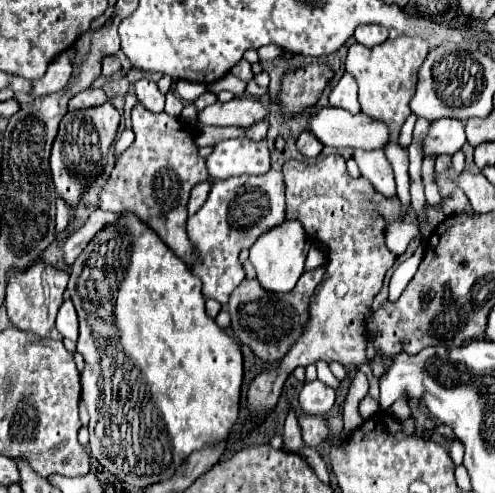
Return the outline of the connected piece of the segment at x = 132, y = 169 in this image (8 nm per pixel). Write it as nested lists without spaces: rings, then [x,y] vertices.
[[[137,104],[131,112],[131,120],[135,142],[119,156],[109,180],[99,194],[97,208],[117,214],[125,210],[133,212],[159,234],[159,238],[173,250],[175,256],[179,256],[187,266],[193,266],[199,262],[199,254],[195,254],[195,246],[191,246],[185,230],[185,222],[189,218],[187,200],[195,184],[209,180],[205,160],[197,154],[199,148],[193,142],[193,134],[189,134],[177,118],[165,112],[153,114]]]

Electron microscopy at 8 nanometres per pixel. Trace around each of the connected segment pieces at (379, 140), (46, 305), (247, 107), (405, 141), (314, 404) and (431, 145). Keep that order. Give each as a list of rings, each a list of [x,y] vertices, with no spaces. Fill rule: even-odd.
[[[323,108],[309,118],[309,130],[333,148],[361,148],[383,150],[389,142],[389,130],[383,122],[365,116],[363,112],[351,114],[343,108]]]
[[[37,260],[27,272],[17,272],[9,274],[9,284],[7,284],[7,298],[5,298],[5,308],[11,318],[11,322],[19,330],[33,332],[39,338],[53,338],[53,340],[63,340],[63,336],[55,328],[55,316],[59,306],[63,304],[63,292],[67,286],[69,274],[47,266],[43,260]]]
[[[233,98],[231,102],[215,102],[199,112],[201,124],[211,126],[235,126],[235,128],[251,128],[253,124],[267,118],[267,110],[253,98]]]
[[[411,114],[411,116],[405,120],[405,124],[403,124],[403,128],[401,128],[401,134],[399,134],[399,146],[401,146],[401,148],[409,148],[411,138],[413,138],[413,124],[415,124],[415,120],[417,120],[415,114]]]
[[[307,382],[299,394],[299,406],[305,414],[327,414],[335,404],[335,392],[323,382]]]
[[[453,118],[435,120],[423,140],[423,156],[453,156],[465,144],[465,124]]]

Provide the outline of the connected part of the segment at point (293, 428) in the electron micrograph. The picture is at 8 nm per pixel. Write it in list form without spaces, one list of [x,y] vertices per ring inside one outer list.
[[[291,410],[285,420],[283,434],[283,448],[286,451],[296,452],[305,446],[298,419],[293,410]]]

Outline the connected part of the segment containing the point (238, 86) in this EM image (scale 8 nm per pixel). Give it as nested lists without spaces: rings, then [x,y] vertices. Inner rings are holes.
[[[231,72],[227,73],[223,78],[208,85],[209,91],[218,94],[222,90],[232,92],[235,97],[241,97],[246,89],[247,83],[234,76]]]

